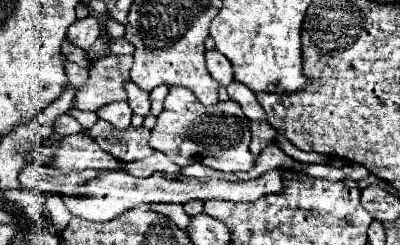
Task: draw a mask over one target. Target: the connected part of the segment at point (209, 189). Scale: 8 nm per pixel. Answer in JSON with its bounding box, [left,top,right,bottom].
[62,169,284,221]

